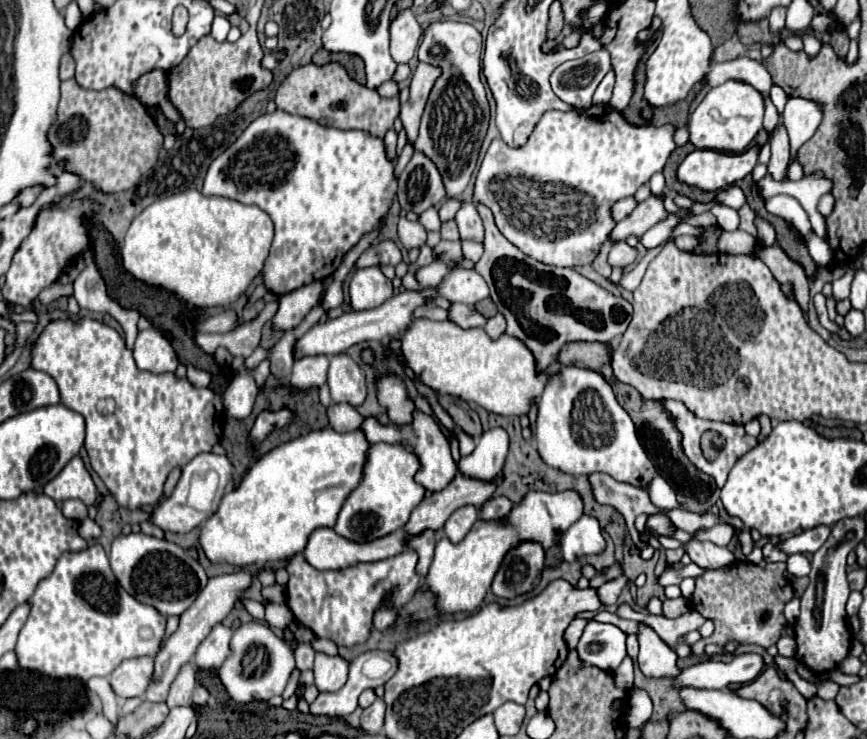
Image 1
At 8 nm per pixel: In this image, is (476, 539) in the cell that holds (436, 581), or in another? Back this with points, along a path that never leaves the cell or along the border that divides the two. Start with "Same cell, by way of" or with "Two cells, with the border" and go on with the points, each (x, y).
Same cell, by way of (460, 563)

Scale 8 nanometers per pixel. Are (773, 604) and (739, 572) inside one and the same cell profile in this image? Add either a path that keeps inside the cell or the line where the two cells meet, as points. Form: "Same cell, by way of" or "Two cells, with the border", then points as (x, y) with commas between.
Same cell, by way of (754, 591)

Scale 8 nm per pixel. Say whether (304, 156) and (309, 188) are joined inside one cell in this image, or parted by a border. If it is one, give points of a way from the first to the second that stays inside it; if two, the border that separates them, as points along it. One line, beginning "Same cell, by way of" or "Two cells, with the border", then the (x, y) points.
Same cell, by way of (308, 176)

